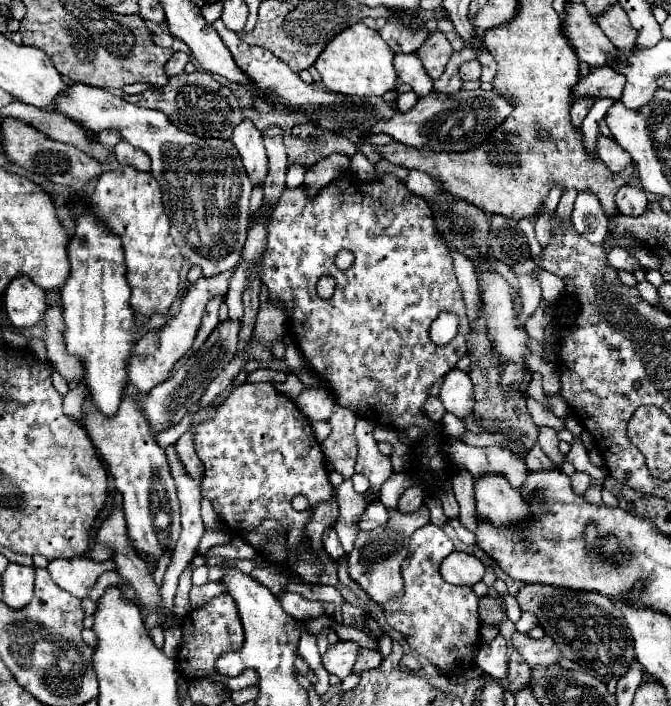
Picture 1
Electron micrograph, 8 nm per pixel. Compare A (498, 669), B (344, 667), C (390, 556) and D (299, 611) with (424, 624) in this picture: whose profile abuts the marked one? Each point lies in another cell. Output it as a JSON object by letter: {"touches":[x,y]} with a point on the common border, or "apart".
{"A":{"touches":[477,652]},"B":"apart","C":{"touches":[402,563]},"D":"apart"}

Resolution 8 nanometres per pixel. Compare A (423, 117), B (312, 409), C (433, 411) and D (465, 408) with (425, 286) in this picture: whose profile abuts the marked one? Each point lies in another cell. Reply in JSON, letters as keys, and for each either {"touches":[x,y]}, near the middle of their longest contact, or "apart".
{"A":{"touches":[359,177]},"B":{"touches":[331,395]},"C":{"touches":[425,414]},"D":{"touches":[446,373]}}

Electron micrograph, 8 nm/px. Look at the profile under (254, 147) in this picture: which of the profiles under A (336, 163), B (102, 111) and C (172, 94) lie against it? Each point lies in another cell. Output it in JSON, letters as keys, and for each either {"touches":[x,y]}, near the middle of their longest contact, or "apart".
{"A":"apart","B":{"touches":[242,162]},"C":{"touches":[234,129]}}

